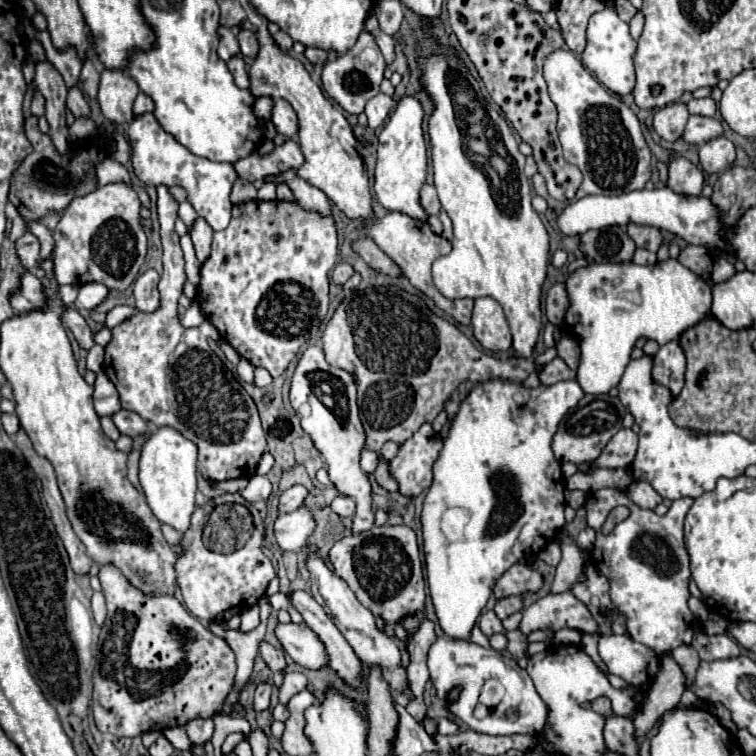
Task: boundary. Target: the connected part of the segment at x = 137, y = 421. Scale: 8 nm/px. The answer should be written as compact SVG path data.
M120 410L112 416L116 428L120 430L120 434L126 434L130 438L134 436L140 436L140 434L146 434L148 432L148 424L146 420L142 420L136 412L130 412L130 410Z

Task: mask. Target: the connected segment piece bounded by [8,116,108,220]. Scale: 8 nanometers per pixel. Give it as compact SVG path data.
M36 116L26 118L26 136L32 142L34 150L32 154L26 156L26 160L14 172L10 194L8 194L10 202L18 208L18 212L26 220L40 220L46 212L52 212L52 210L62 212L70 204L70 200L76 196L76 180L78 180L78 196L86 196L98 188L96 164L108 156L106 146L100 146L96 144L96 140L88 138L88 140L72 142L66 154L58 154L54 150L50 136L38 130Z

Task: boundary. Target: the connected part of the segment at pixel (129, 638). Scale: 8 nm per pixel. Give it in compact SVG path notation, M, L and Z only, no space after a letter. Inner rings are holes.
M102 566L98 578L102 582L102 592L108 604L108 618L102 626L98 642L92 694L92 714L98 730L116 738L134 738L150 730L184 726L188 720L210 718L214 712L222 712L222 706L230 690L234 688L236 674L234 652L230 650L226 640L204 628L198 618L186 612L186 608L174 596L144 596L124 578L124 574L116 566ZM124 614L132 614L136 618L132 634L124 630Z

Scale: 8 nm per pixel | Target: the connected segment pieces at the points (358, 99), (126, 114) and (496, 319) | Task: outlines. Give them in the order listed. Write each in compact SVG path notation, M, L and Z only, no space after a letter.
M362 32L356 46L346 52L344 56L338 56L332 62L326 62L324 72L322 72L322 86L328 92L332 100L336 100L346 112L350 114L360 114L364 112L364 106L370 98L374 98L380 92L380 82L384 78L384 58L374 42L372 34Z
M102 70L98 102L102 114L114 124L126 124L134 118L132 106L138 94L138 84L124 72Z
M476 298L472 312L472 328L476 340L492 352L502 352L512 346L512 336L502 306L492 298Z

